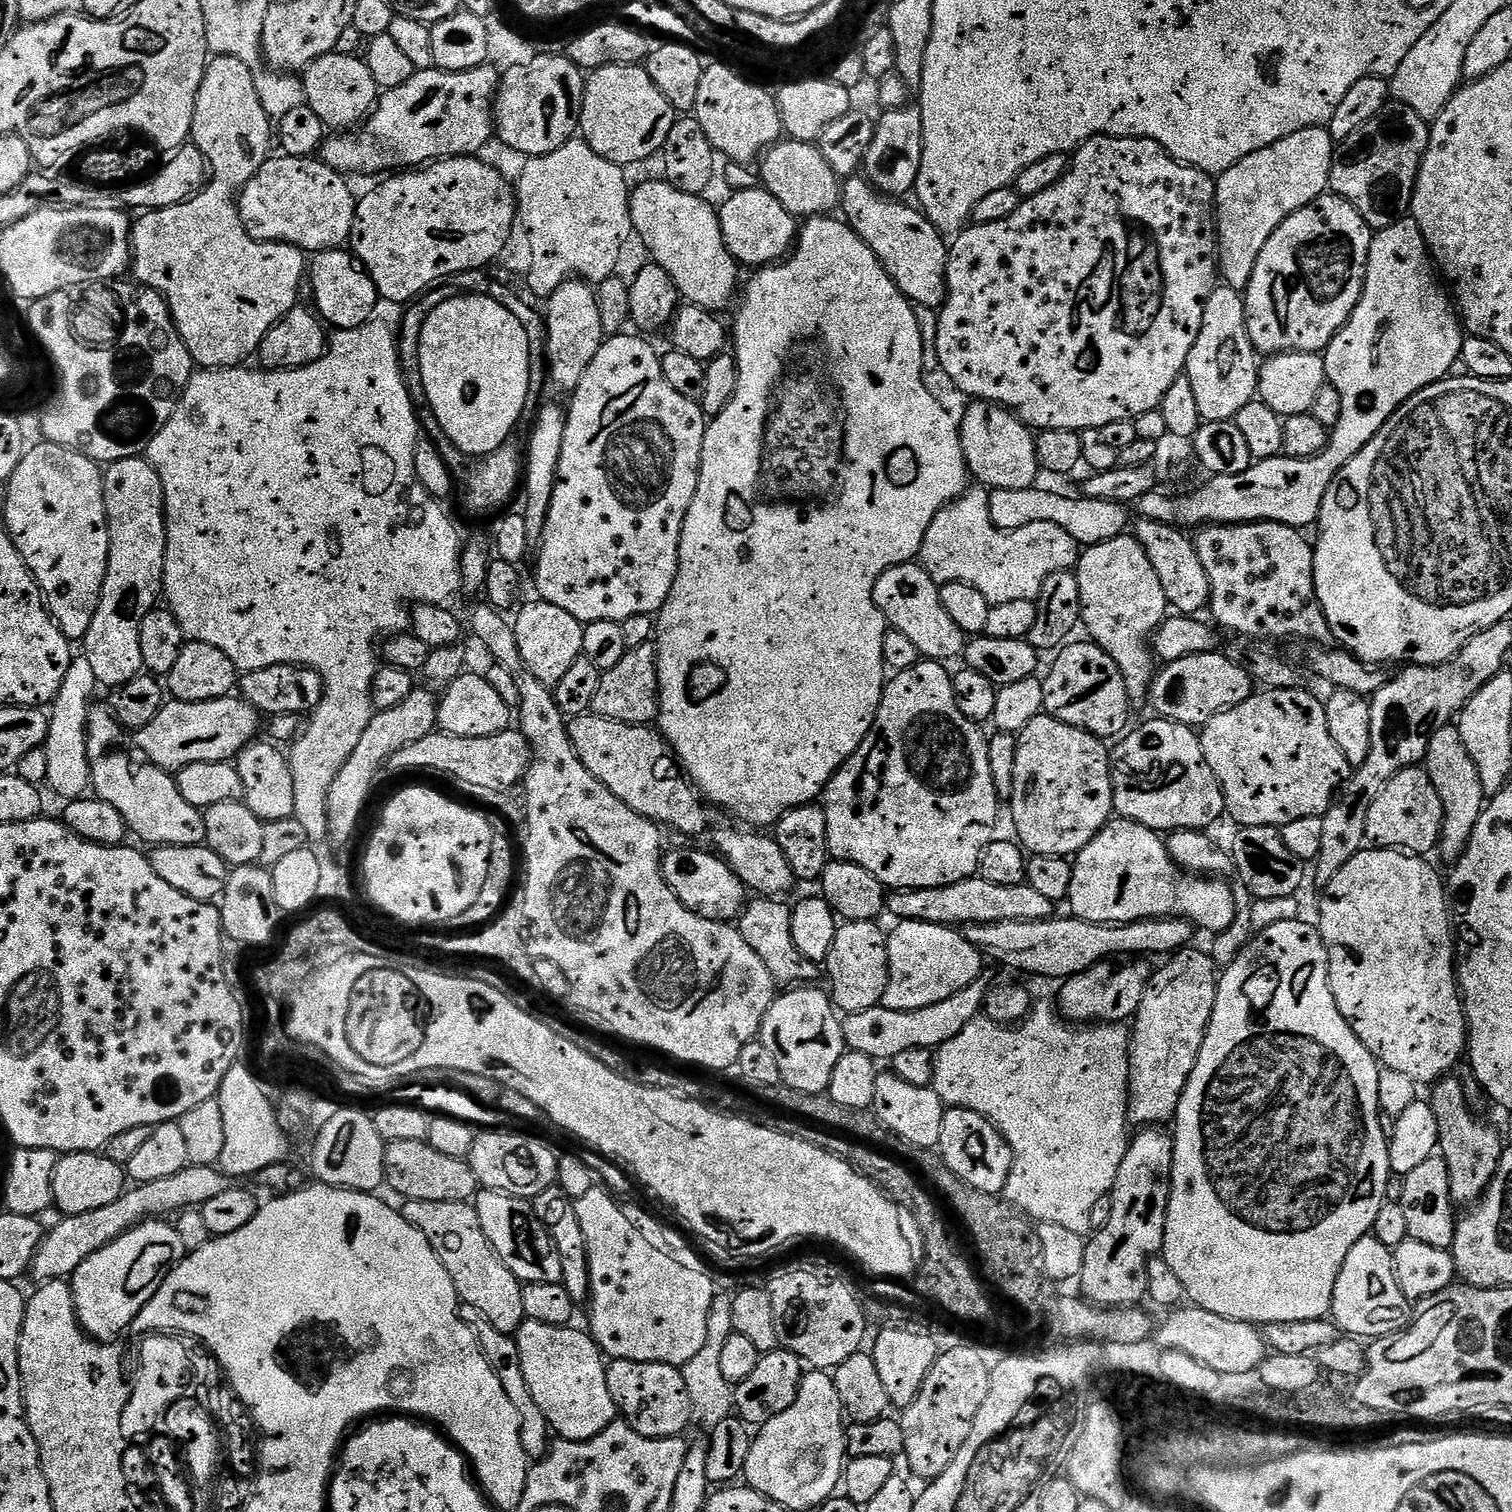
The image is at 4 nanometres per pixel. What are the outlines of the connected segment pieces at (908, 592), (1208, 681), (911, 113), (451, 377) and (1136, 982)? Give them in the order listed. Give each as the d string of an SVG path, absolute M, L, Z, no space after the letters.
M920 563L899 564L886 570L886 574L878 578L872 597L884 619L891 627L906 634L914 646L918 646L923 659L949 662L955 656L956 659L963 657L966 633L958 630L950 614L942 610L940 585L934 582L934 578L930 578L930 574L926 574Z
M1213 650L1194 654L1186 658L1178 658L1174 662L1164 664L1152 678L1152 691L1150 693L1150 705L1157 717L1165 720L1173 720L1179 724L1189 726L1203 726L1210 718L1214 718L1219 712L1225 712L1227 708L1238 706L1246 702L1254 695L1254 682L1242 666L1236 666L1226 658L1223 651Z
M916 106L884 110L880 114L870 150L864 155L862 172L879 192L900 198L905 195L903 192L915 189L918 166L922 166L922 114Z
M452 294L449 300L444 300L440 305L433 307L428 313L426 322L421 328L420 346L422 385L426 390L426 402L430 410L434 410L434 418L438 418L438 426L446 430L446 438L450 438L452 446L461 454L469 456L488 456L491 452L498 450L503 444L513 439L512 431L524 412L524 407L530 403L528 391L530 390L530 341L526 336L526 329L522 322L510 312L510 310L492 297L485 295Z
M1144 958L1104 959L1068 977L1059 985L1060 1015L1069 1022L1124 1024L1131 1021L1138 1006L1142 1006L1146 986L1152 978L1153 969L1148 968L1147 962Z

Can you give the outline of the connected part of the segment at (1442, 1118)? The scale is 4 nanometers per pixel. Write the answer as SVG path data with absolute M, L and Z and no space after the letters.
M1445 1078L1431 1085L1430 1103L1434 1118L1438 1118L1439 1155L1443 1156L1450 1170L1450 1194L1453 1205L1471 1206L1483 1196L1490 1186L1500 1165L1502 1143L1500 1136L1480 1116L1475 1116L1473 1105L1469 1104L1463 1083L1458 1079Z

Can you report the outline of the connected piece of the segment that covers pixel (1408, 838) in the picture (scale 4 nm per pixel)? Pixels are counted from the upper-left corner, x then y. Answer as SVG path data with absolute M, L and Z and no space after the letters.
M1423 767L1403 768L1397 776L1374 798L1370 814L1366 818L1366 840L1378 848L1403 850L1409 854L1428 854L1440 843L1440 831L1444 821L1444 807Z

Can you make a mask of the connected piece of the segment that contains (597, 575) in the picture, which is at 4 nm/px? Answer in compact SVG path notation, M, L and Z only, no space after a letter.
M609 335L598 350L598 354L594 354L594 362L590 362L586 374L582 374L582 382L576 391L571 393L572 405L567 405L566 408L568 417L566 434L562 438L562 454L556 467L554 498L550 498L550 514L546 514L544 537L538 542L540 557L536 560L536 588L540 591L537 592L539 599L550 602L554 606L560 607L561 610L566 610L566 614L574 614L574 618L578 618L583 625L603 620L623 622L626 618L634 618L634 614L652 616L659 613L666 598L670 598L670 590L674 586L674 578L678 574L682 526L686 522L690 502L694 502L694 490L698 490L702 442L706 427L704 411L700 409L697 401L682 398L682 394L677 394L670 387L670 382L666 382L666 374L662 374L661 353L655 352L644 341L647 339L643 335L635 335Z

